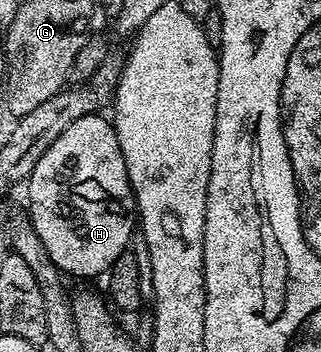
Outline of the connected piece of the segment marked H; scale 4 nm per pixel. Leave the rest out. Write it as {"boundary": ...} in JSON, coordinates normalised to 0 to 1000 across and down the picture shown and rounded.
{"boundary":[[[308,321],[240,332],[240,344],[227,344],[227,355],[215,355],[215,366],[202,366],[202,378],[128,435],[128,457],[115,457],[97,506],[78,520],[84,577],[97,585],[90,631],[153,733],[209,787],[249,781],[259,793],[283,793],[293,781],[330,784],[352,741],[399,710],[405,673],[427,656],[421,551],[408,545],[389,446],[364,401],[355,347],[321,332]]]}

